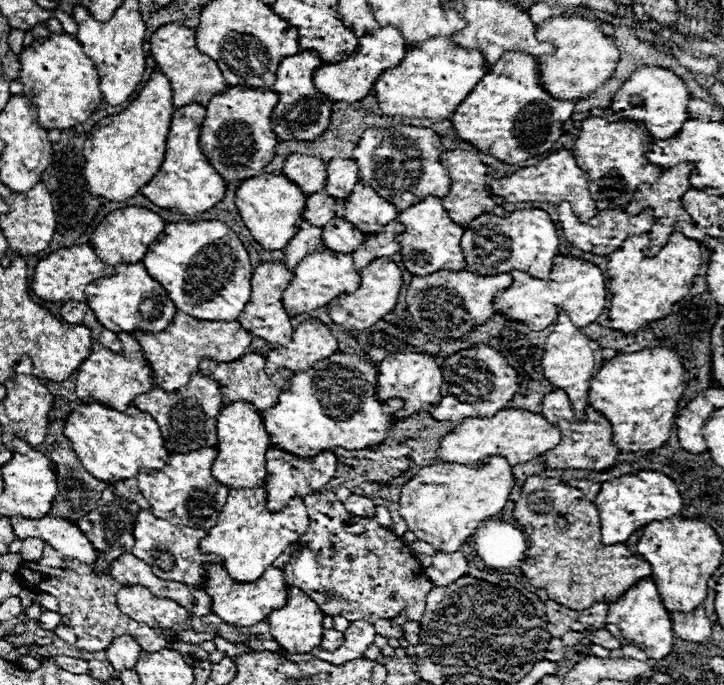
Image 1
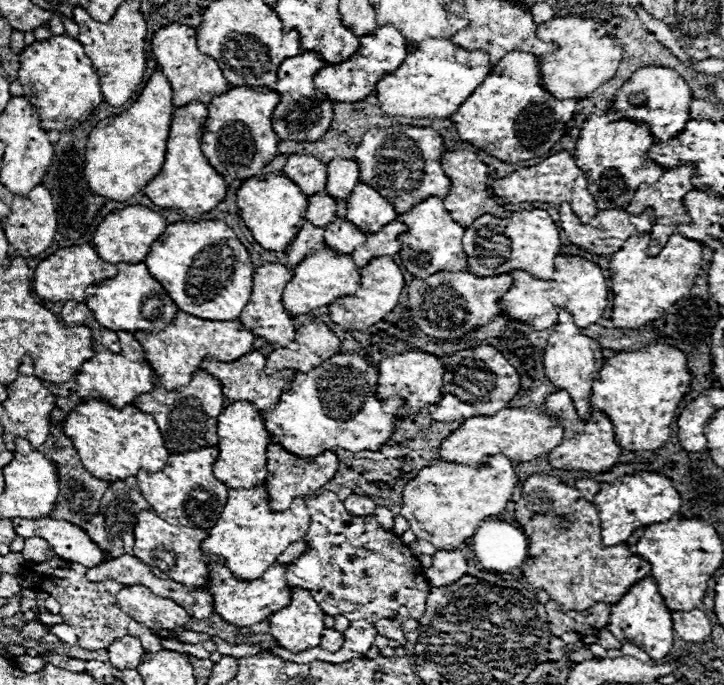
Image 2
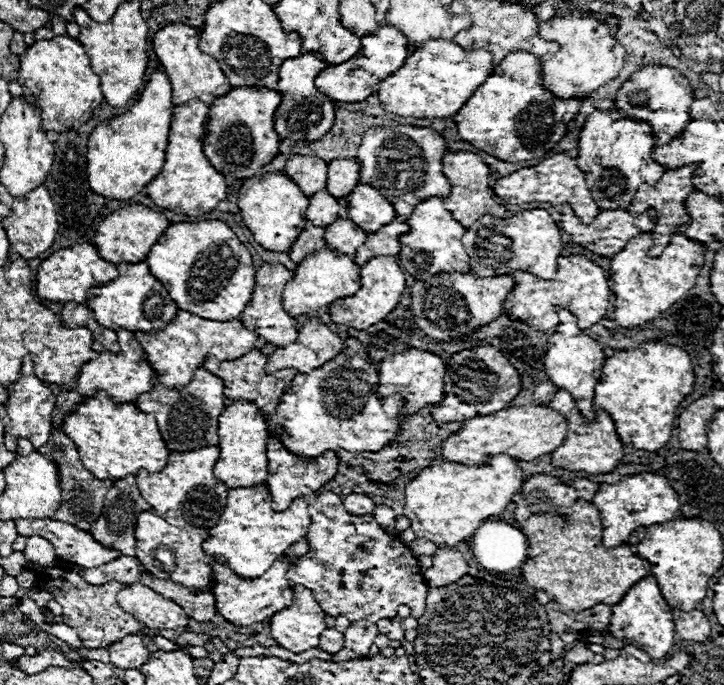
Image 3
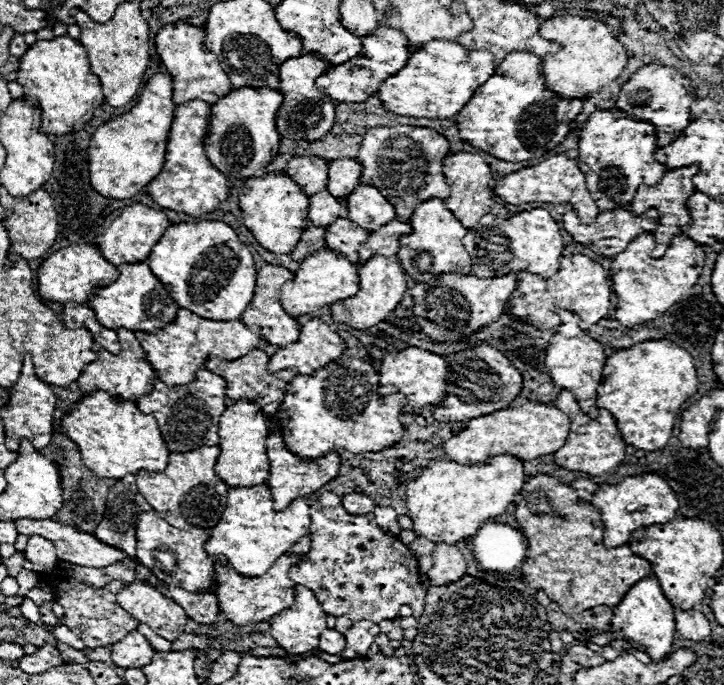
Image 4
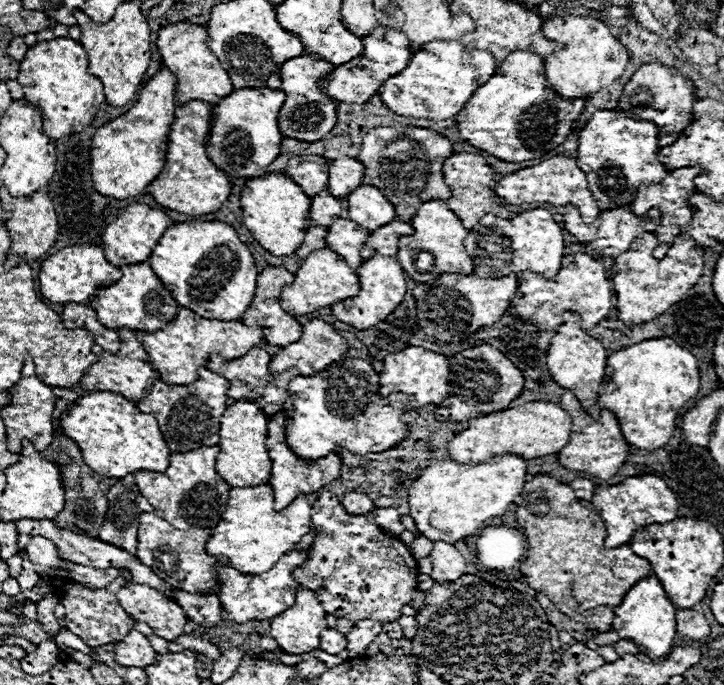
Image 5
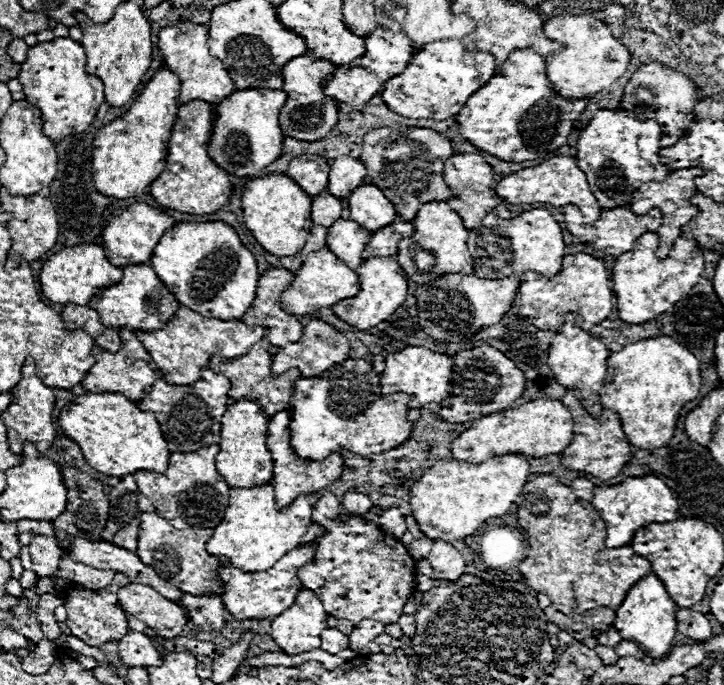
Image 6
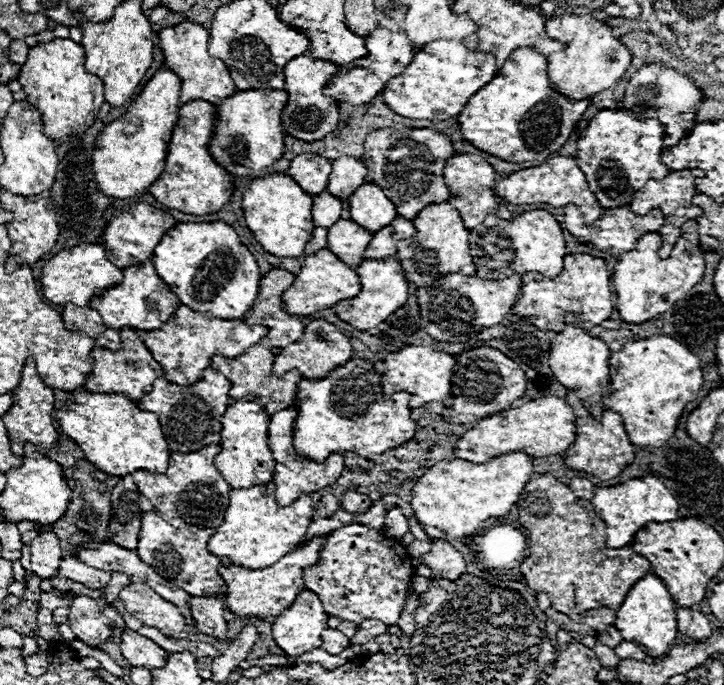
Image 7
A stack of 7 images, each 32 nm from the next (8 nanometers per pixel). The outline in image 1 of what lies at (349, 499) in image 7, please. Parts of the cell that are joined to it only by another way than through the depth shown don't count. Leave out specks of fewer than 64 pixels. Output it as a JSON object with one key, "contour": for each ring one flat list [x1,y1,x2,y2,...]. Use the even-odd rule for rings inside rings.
{"contour":[[352,494,350,498,344,500,344,506,348,508,348,512,352,512,352,516,374,516,374,502,366,496,358,496]]}

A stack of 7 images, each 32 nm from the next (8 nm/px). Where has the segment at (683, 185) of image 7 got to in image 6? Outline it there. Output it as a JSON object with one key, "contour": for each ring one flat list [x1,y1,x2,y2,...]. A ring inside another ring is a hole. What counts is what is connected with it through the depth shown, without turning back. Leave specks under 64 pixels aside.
{"contour":[[682,168,672,170,662,182,644,184,638,190,662,190,662,192,636,192,636,196,630,202,630,210,638,216,646,214,652,208,658,208,664,216,678,218,678,224,690,222,698,208,692,208,690,196,696,194,694,178,702,174,702,168]]}

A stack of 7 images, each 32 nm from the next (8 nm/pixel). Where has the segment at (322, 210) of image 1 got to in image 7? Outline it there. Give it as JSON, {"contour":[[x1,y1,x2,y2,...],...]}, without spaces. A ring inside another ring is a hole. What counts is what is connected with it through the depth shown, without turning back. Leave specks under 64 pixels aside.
{"contour":[[322,192,318,196,312,198,312,220,314,226,322,226,322,228,330,228,332,224,336,224,336,220,340,220,340,212,342,212,342,202,340,198,332,196,330,192]]}

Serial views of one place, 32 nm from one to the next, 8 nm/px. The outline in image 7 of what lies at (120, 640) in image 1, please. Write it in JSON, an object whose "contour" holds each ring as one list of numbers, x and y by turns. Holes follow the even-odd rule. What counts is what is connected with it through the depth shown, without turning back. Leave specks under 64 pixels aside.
{"contour":[[126,630,122,636,120,652,130,666,144,666,144,668,160,668,166,664,168,654,154,644,150,638,136,634,134,630]]}

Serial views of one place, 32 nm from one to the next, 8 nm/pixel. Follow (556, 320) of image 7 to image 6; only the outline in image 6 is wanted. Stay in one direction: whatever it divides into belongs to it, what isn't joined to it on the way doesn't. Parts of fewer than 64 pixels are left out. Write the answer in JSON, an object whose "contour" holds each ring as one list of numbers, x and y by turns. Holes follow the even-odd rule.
{"contour":[[568,254,564,256,564,266,560,274,554,278,544,278,536,272,522,272,520,274,520,288,512,302,510,312,522,318,528,318,540,330,558,330,562,326,564,312,578,312,582,314,584,322,600,324,606,320,614,308,612,304,612,280,604,264,590,254]]}

